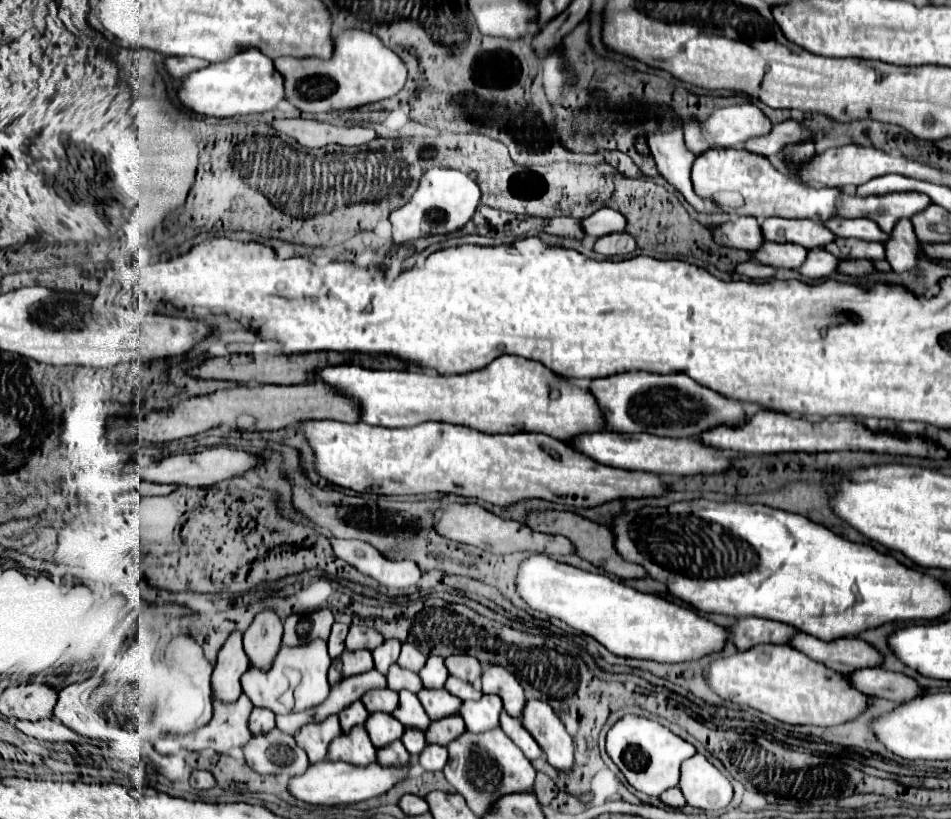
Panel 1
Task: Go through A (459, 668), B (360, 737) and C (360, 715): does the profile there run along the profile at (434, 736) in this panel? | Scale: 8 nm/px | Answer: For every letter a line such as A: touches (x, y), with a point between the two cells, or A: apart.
A: apart
B: apart
C: apart

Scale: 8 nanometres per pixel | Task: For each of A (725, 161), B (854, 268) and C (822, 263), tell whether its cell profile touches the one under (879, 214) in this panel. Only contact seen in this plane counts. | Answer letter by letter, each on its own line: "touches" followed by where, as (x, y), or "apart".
A: touches (840, 202)
B: apart
C: apart

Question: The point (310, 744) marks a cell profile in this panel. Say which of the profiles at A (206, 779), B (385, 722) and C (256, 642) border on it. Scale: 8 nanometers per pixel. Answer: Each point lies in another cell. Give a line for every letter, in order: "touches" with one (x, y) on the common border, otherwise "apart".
A: apart
B: apart
C: apart

